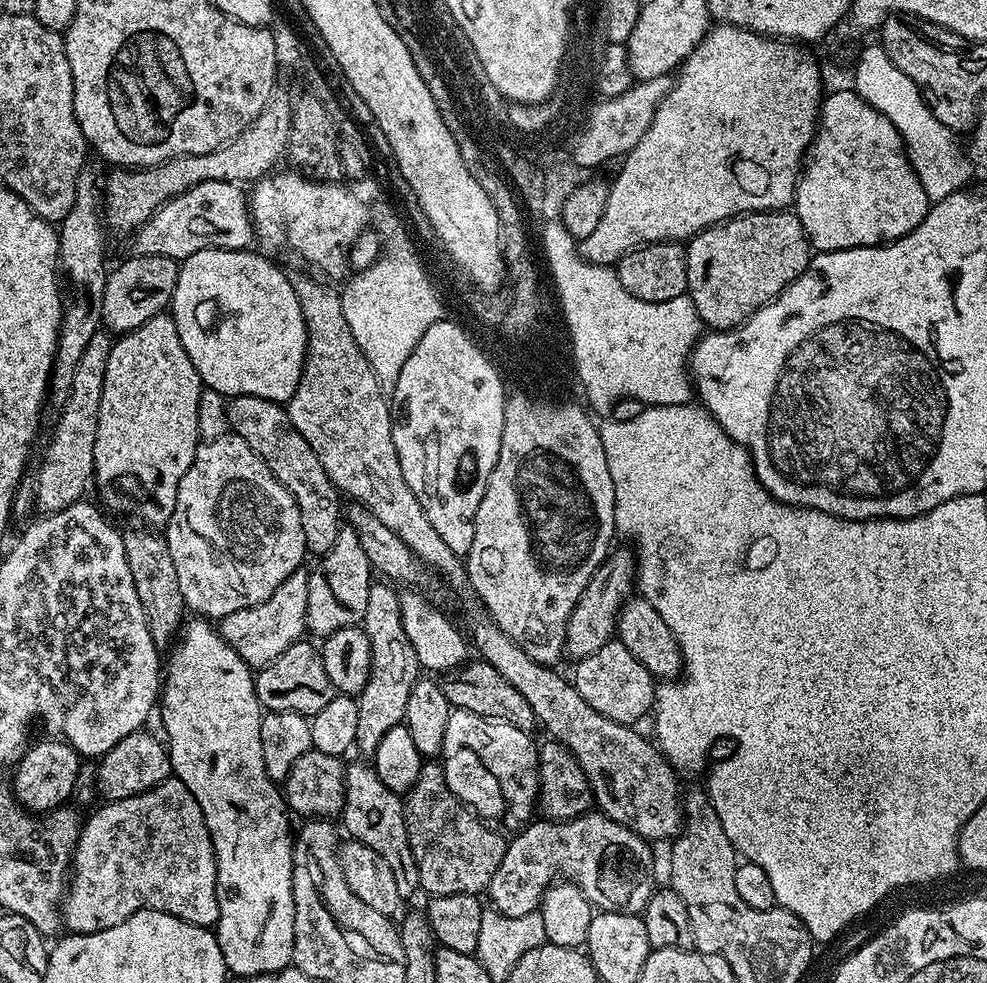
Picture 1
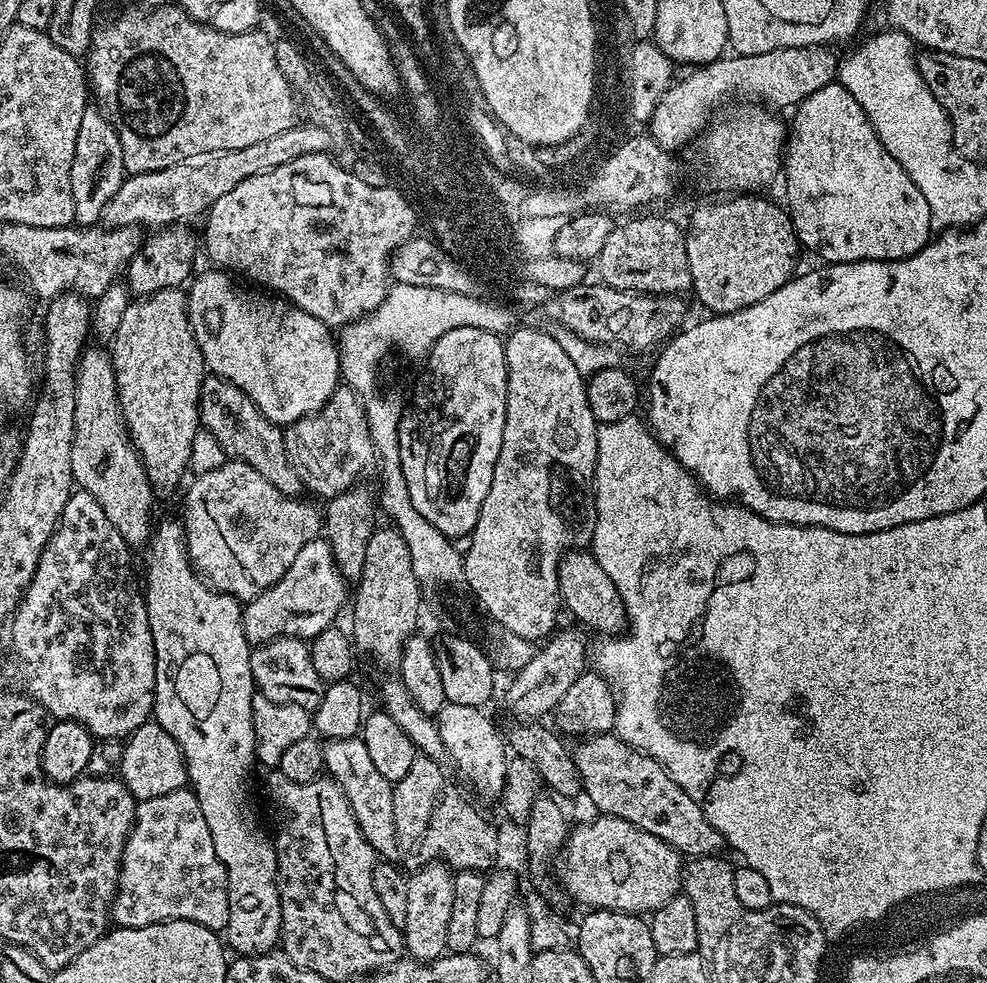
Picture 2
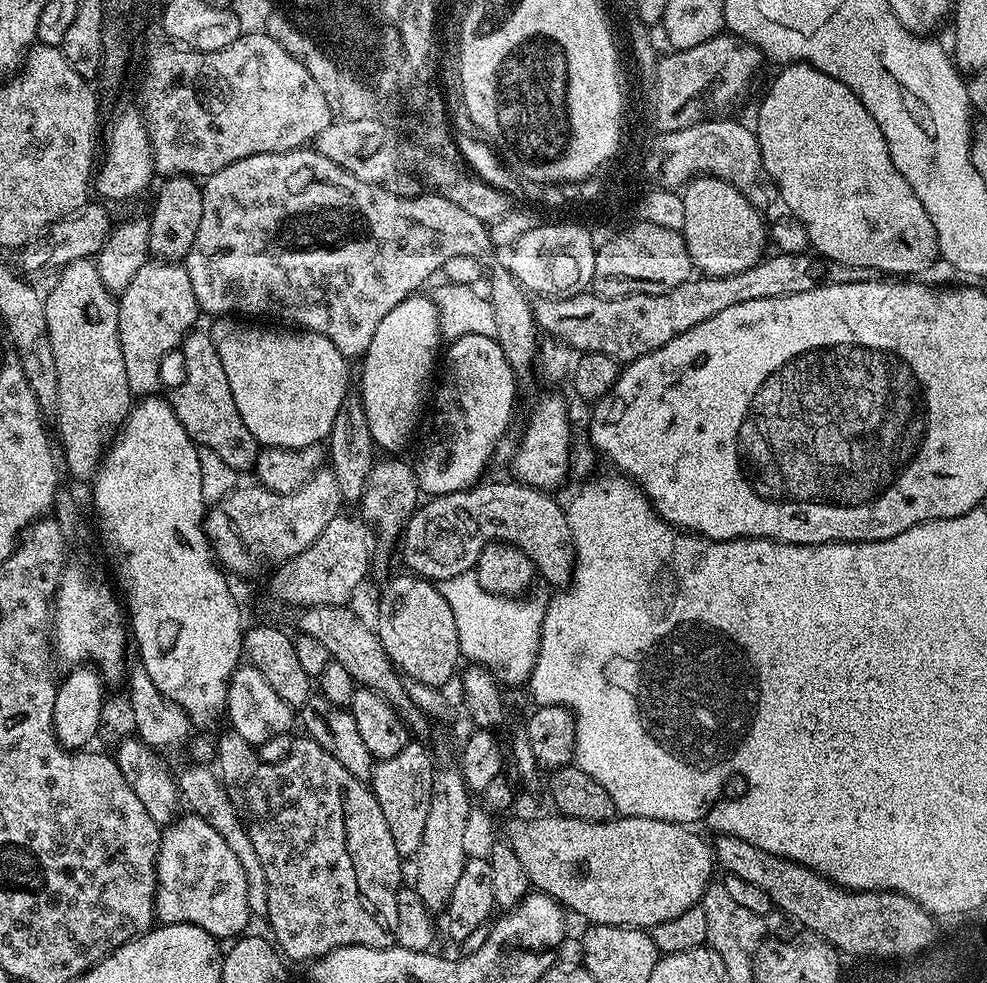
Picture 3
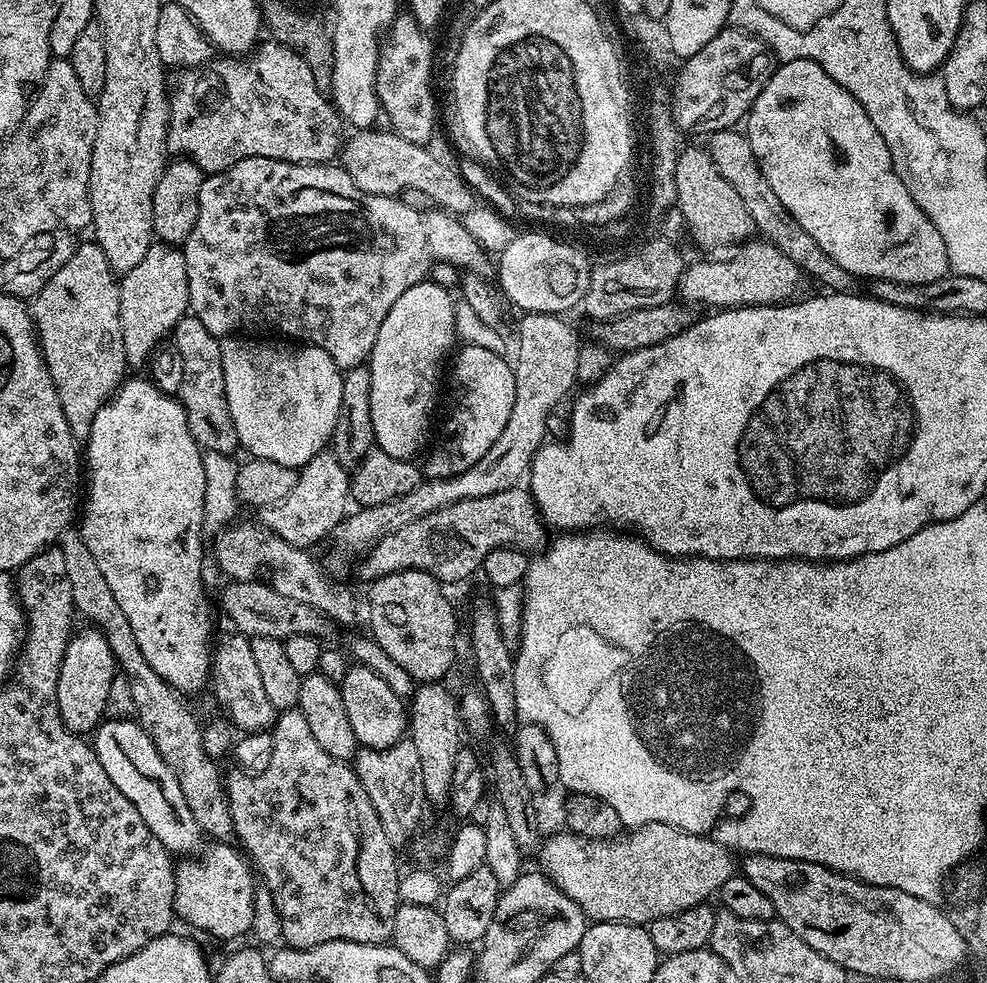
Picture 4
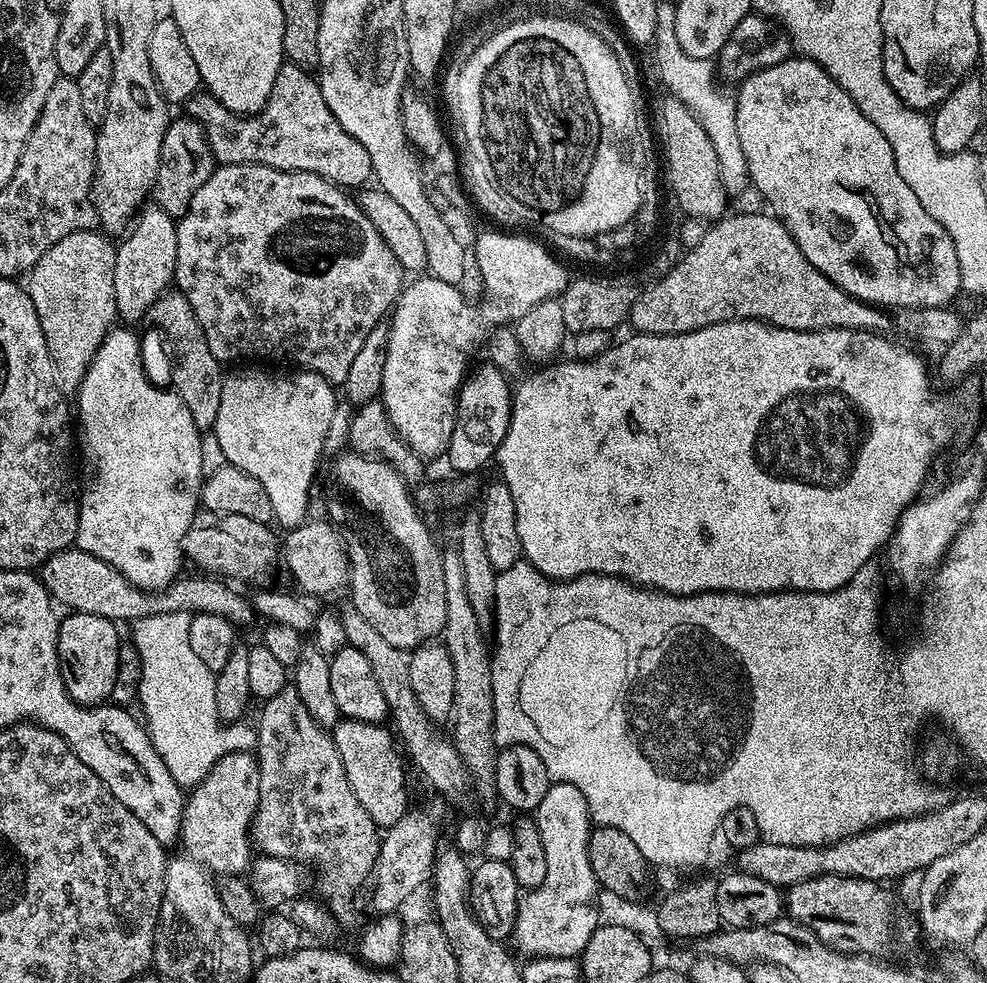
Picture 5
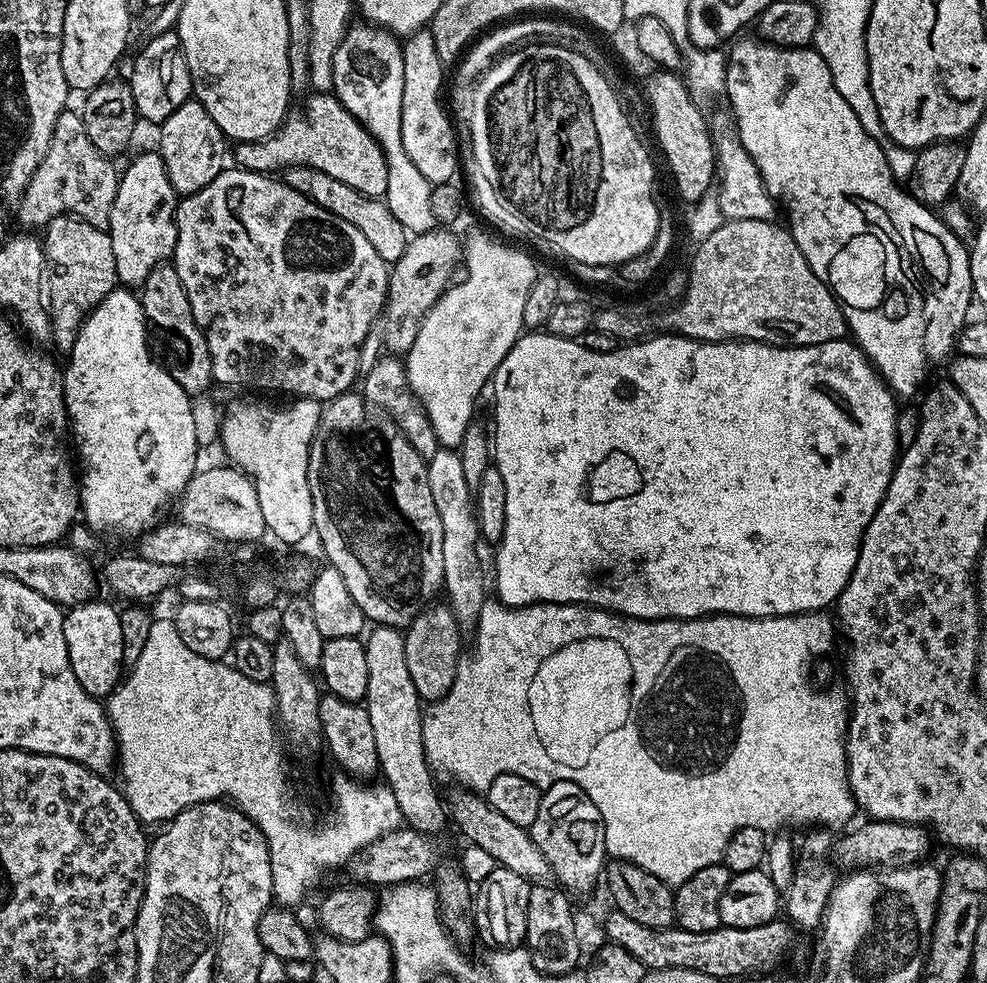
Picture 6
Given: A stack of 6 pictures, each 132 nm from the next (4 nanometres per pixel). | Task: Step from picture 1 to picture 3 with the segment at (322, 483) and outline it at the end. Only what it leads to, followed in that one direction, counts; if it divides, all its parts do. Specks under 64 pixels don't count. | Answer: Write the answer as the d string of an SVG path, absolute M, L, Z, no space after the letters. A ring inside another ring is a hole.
M193 330L184 338L184 381L173 390L170 403L178 422L190 434L200 448L209 448L226 462L237 474L251 469L260 453L254 434L242 422L242 414L234 406L234 394L230 394L230 382L226 382L226 370L222 370L222 358L218 358L218 346L214 346L211 331Z

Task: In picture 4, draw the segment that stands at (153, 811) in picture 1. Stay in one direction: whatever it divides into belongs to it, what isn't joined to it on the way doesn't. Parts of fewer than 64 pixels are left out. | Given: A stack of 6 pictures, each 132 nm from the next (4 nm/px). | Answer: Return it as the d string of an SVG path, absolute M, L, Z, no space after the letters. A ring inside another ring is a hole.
M220 842L205 854L204 860L196 862L194 858L184 858L175 865L176 870L176 907L175 915L180 916L188 924L193 924L196 928L201 928L204 932L209 932L212 936L217 936L220 940L236 940L239 936L248 936L252 930L254 922L254 900L258 889L257 881L254 879L253 869L249 861L245 859L239 851L227 848L227 843Z

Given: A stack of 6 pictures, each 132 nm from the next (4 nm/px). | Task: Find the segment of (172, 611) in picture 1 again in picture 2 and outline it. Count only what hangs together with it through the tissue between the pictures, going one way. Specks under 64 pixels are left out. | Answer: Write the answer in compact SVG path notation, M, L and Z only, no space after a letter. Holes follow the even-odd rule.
M85 347L76 367L74 442L70 450L72 479L77 489L90 494L102 506L111 525L129 546L144 546L151 541L154 531L154 489L124 425L111 355L105 349L103 352L92 347Z

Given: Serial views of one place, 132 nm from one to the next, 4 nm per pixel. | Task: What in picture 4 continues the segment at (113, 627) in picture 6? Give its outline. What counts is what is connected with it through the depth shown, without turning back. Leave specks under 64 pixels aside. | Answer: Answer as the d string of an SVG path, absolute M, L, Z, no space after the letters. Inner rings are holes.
M95 627L86 628L85 632L77 631L68 641L58 674L58 710L64 725L77 734L92 734L100 727L105 719L110 682L114 682L118 674L116 658L107 638Z

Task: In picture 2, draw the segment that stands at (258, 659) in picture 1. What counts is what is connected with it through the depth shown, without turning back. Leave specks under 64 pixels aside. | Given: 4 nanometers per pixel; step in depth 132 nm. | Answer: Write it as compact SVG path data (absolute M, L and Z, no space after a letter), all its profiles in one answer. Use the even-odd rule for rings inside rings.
M327 539L306 542L306 546L298 550L294 562L290 562L290 570L286 570L274 586L262 590L262 594L243 605L244 633L249 645L269 644L280 636L296 636L299 640L310 642L322 634L322 630L333 627L344 599L346 604L350 596L349 585L347 588L344 583L346 577L337 566Z

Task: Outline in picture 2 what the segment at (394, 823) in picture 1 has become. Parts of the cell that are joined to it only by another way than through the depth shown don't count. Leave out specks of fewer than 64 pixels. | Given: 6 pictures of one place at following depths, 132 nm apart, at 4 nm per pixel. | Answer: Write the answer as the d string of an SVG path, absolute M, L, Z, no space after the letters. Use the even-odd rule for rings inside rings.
M360 736L338 738L324 744L324 772L340 785L350 802L350 810L377 857L388 862L400 860L398 830L394 830L393 781L382 778L366 751L366 742Z

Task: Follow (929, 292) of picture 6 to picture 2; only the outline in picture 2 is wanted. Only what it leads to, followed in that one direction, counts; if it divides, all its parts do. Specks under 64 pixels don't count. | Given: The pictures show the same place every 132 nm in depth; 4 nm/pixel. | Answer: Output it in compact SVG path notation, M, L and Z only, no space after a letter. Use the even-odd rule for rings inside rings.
M833 82L822 86L822 90L814 90L814 94L810 94L803 102L795 105L795 112L796 117L793 118L792 124L790 120L790 131L787 133L784 146L782 181L784 180L784 196L788 199L786 211L796 231L796 239L801 245L807 251L809 248L810 251L817 252L822 258L821 261L829 264L845 264L855 260L901 260L926 247L934 232L930 205L926 203L922 190L918 190L918 186L910 182L910 174L906 174L906 170L902 170L902 166L898 166L898 162L888 153L886 146L882 146L870 118L862 110L862 106L858 106L854 94L850 94L850 90L846 90L843 84Z

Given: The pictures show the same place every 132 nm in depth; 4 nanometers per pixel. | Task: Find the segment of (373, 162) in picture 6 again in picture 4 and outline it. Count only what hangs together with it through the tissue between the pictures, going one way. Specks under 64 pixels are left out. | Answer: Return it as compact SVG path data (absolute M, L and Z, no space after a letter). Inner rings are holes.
M261 43L251 58L213 58L198 68L179 73L180 81L170 92L169 153L193 160L205 174L221 172L255 156L295 164L327 164L341 155L346 136L340 133L342 121L336 105L314 86L310 66L294 50L284 44L267 43Z

